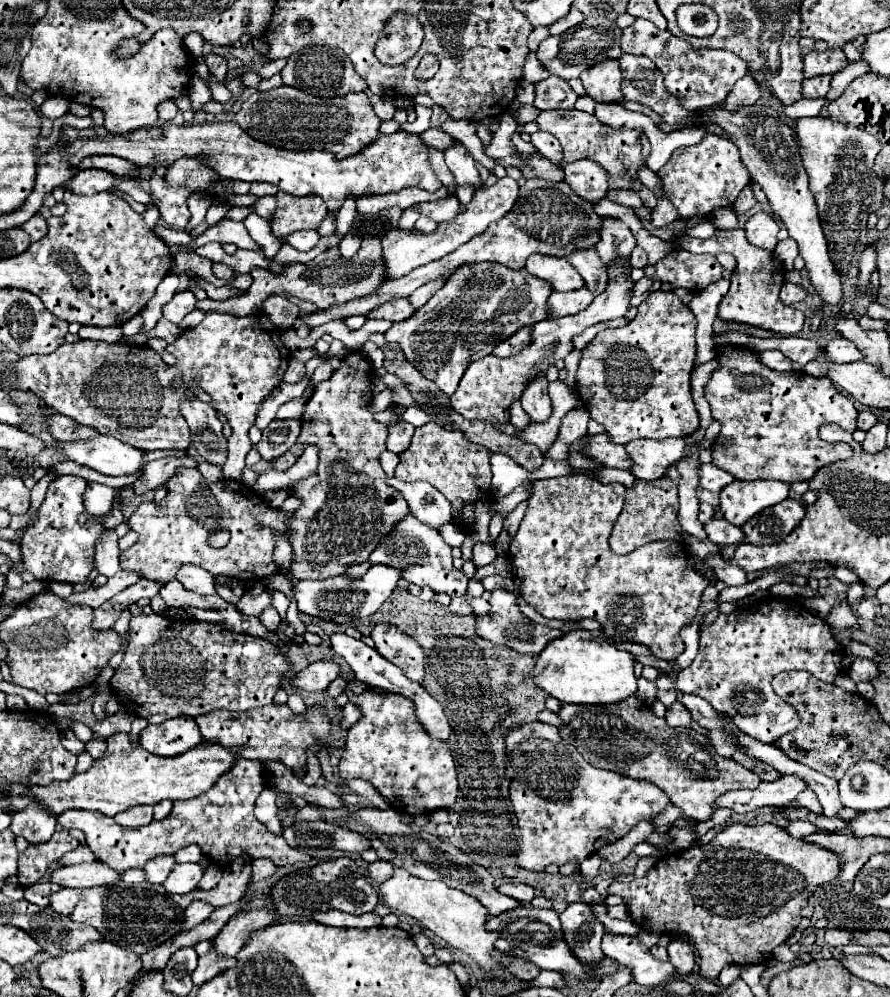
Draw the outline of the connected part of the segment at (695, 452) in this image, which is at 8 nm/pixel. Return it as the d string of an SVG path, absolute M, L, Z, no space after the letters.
M695 444L691 448L691 458L689 460L679 460L677 468L681 472L681 480L679 480L679 522L683 526L683 530L691 536L695 536L697 540L705 540L705 530L703 524L697 520L697 512L699 512L699 498L697 498L697 486L699 486L699 444Z

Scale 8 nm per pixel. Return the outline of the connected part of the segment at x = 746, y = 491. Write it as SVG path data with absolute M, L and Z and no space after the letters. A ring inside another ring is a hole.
M733 480L719 492L719 508L731 524L743 526L759 510L785 500L789 496L789 488L791 486L775 480Z

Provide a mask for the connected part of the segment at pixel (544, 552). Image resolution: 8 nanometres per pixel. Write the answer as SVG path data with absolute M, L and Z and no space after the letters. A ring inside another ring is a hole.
M575 474L575 476L565 476L565 478L549 478L549 480L539 480L535 482L533 486L533 496L529 498L529 508L525 512L525 518L517 530L517 534L513 536L511 540L511 546L509 546L509 554L507 558L511 560L513 564L513 572L515 576L523 578L523 584L521 584L521 594L523 598L545 618L555 618L555 620L581 620L581 618L593 618L597 620L599 624L603 624L603 634L609 636L609 640L613 642L637 642L637 644L645 644L653 656L661 658L661 660L675 660L683 650L685 650L685 644L681 642L681 636L679 632L683 630L683 626L691 624L695 612L699 610L699 604L701 604L701 594L703 590L709 586L709 582L699 576L697 572L689 570L685 564L687 564L687 550L683 548L683 544L677 544L677 542L649 542L645 546L641 546L639 550L635 552L629 552L629 554L615 554L611 548L609 548L609 536L611 536L611 530L621 514L621 508L623 508L623 492L625 492L625 486L623 484L601 484L593 478L587 478L583 474Z

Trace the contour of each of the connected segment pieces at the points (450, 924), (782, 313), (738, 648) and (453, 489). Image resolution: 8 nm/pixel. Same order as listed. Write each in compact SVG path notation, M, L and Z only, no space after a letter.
M395 868L393 876L387 882L383 882L383 886L379 886L379 894L389 908L401 910L403 914L415 918L423 928L441 936L453 948L459 948L469 956L473 956L483 966L487 978L495 980L505 974L505 966L497 962L495 956L491 956L495 952L493 944L497 936L485 930L487 910L483 910L477 898L465 894L463 890L453 890L445 882L429 882L429 880L415 878L405 868Z
M717 230L707 240L681 236L679 246L687 252L701 252L701 254L729 252L737 258L737 268L731 274L731 288L729 288L727 296L719 302L719 310L717 310L719 320L739 322L739 324L771 330L771 332L783 334L783 336L795 336L797 332L803 330L803 320L805 320L803 312L795 310L793 306L787 306L779 300L779 290L781 290L781 284L785 282L783 264L779 264L771 252L751 246L747 242L743 230Z
M765 598L749 608L737 608L731 614L719 614L713 624L703 628L701 642L699 642L699 654L693 660L693 664L685 670L677 672L677 688L683 694L695 694L703 700L707 700L717 712L727 714L733 724L753 738L775 744L777 738L783 734L795 730L799 726L799 716L795 708L787 702L783 702L771 688L771 680L775 674L783 670L807 670L815 678L823 682L833 682L839 672L843 672L841 658L845 656L843 648L835 642L831 628L825 620L809 614L807 610L799 610L799 602L791 598Z
M430 421L415 430L409 448L401 452L399 458L401 462L395 468L395 478L403 482L415 480L429 482L451 502L455 524L467 534L467 540L461 544L463 560L471 558L475 542L493 544L493 538L489 536L489 522L493 516L491 510L493 496L489 494L491 464L489 464L489 450L485 446L465 440L461 431L448 431Z

